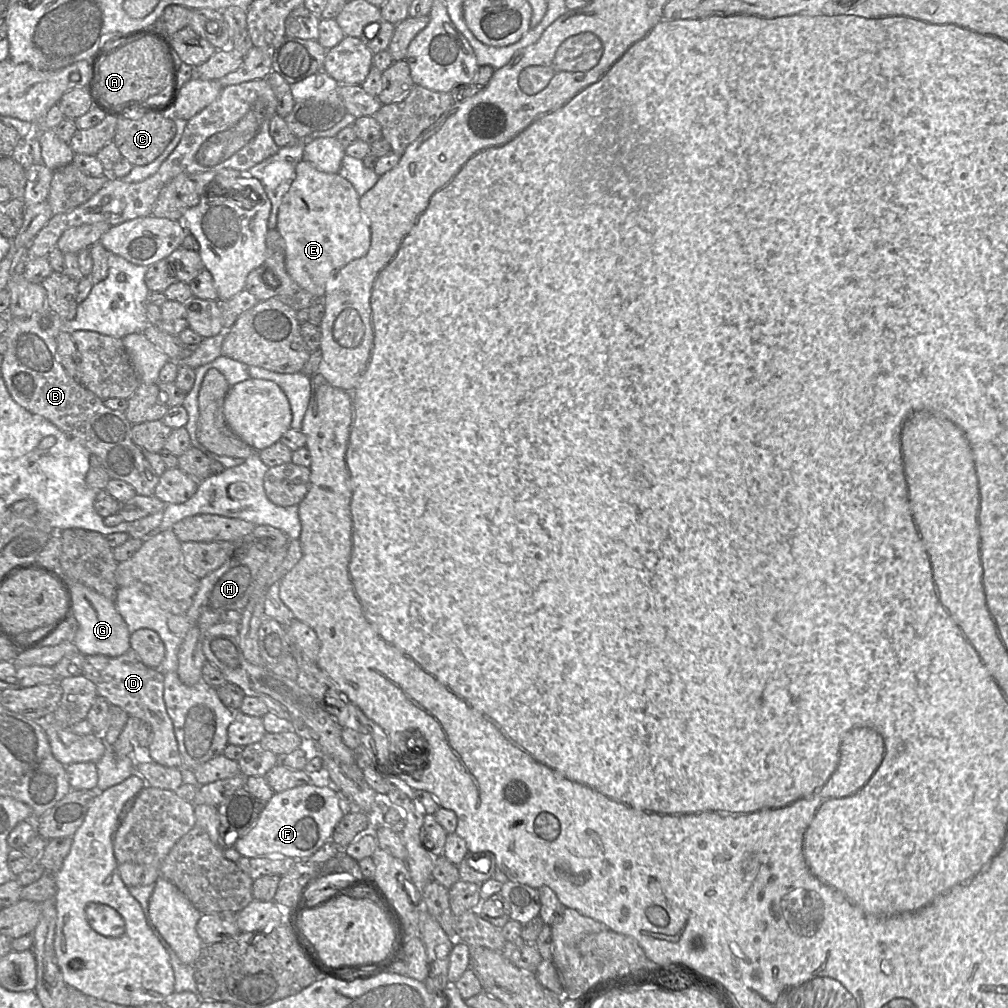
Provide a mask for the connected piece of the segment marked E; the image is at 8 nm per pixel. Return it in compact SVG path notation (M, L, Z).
M300 161L296 176L278 209L277 230L285 242L285 268L289 276L315 299L325 295L330 276L367 254L370 226L363 215L357 191L339 173L325 173Z

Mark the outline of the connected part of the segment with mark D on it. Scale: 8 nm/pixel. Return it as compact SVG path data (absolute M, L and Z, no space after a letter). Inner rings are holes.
M130 649L118 657L86 656L82 675L95 684L99 696L106 698L110 704L123 709L129 717L139 718L150 726L153 739L145 751L147 758L166 767L182 768L182 758L173 723L164 702L164 675L161 672L147 667Z

